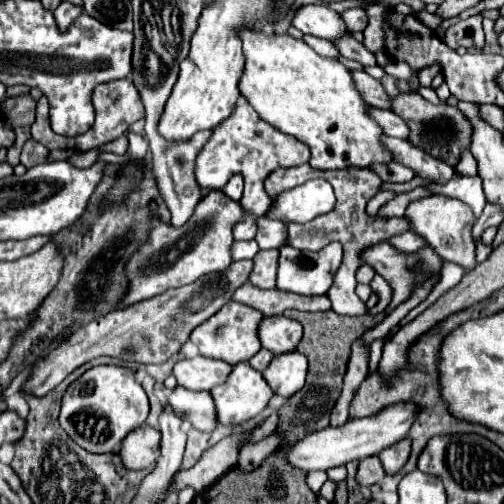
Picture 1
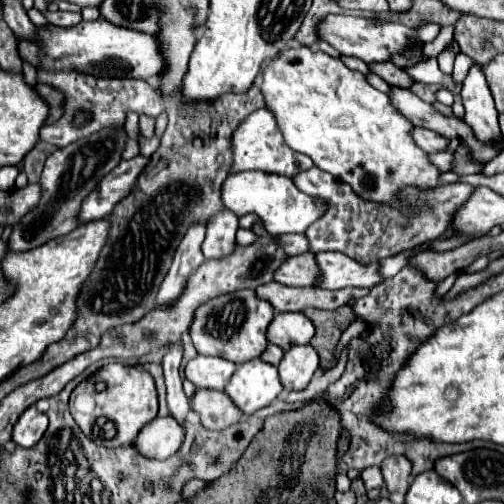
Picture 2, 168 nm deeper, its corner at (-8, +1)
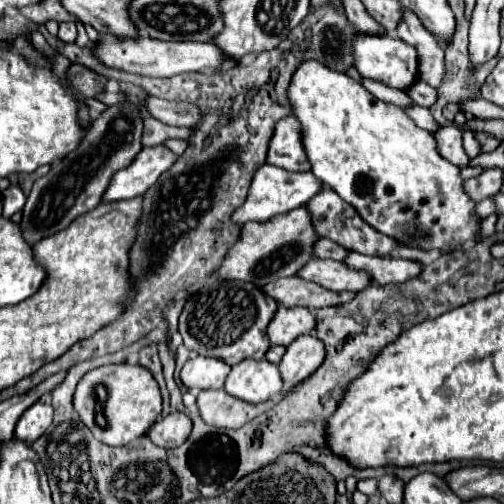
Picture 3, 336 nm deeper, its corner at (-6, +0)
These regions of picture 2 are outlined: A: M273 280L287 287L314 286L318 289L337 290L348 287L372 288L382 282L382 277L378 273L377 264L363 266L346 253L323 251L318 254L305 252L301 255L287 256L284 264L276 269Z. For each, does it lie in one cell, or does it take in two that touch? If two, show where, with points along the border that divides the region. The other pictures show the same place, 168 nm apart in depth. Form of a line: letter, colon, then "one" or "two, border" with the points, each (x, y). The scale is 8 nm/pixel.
A: two, border (315, 254), (314, 260), (318, 267), (318, 277), (313, 285)

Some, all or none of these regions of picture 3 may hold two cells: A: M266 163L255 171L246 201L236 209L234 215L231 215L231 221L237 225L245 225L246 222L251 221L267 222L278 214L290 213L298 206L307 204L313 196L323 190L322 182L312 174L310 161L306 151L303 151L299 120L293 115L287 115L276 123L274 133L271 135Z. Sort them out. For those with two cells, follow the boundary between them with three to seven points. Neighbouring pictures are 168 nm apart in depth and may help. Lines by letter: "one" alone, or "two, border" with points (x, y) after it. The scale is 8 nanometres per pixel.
A: two, border (267, 163), (292, 171), (310, 171)

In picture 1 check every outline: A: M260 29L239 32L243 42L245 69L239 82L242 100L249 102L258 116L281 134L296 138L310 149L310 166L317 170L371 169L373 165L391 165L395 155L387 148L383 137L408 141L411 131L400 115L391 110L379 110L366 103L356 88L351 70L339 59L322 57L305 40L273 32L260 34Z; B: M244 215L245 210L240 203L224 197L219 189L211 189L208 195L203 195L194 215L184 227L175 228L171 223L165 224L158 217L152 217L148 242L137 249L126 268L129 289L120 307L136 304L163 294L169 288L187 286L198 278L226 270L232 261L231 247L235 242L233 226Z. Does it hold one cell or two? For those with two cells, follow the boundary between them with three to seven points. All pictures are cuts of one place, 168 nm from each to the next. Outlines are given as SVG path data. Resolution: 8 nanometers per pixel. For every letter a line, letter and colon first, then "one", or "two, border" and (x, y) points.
A: two, border (371, 107), (368, 110), (369, 113), (385, 135)
B: one

